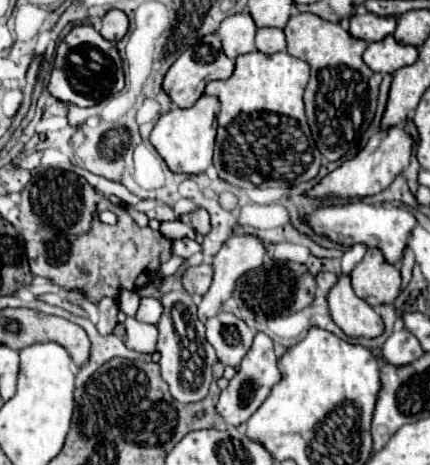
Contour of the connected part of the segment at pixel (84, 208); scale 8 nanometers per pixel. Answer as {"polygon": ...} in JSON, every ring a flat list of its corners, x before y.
{"polygon":[[43,170,35,174,29,184,21,192,21,234,25,238,25,250,29,258,31,272,35,276,45,276,61,288,81,288,87,292,91,302,99,302,103,296,117,298,121,290,139,290,155,278,155,272,161,262,171,256,171,240,167,240,159,230,139,228,133,218,127,214,123,206,113,206,113,212,119,214,119,222,115,226,107,226,97,218,97,202,99,194,87,184,85,178,67,172,67,170]]}

